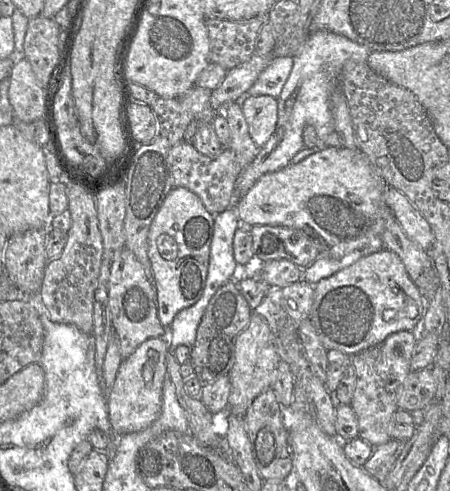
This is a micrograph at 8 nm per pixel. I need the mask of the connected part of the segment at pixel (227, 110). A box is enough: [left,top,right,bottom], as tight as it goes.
[222,102,259,167]

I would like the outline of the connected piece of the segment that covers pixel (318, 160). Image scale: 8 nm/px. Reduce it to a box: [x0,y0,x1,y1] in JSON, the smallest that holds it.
[235,147,389,260]

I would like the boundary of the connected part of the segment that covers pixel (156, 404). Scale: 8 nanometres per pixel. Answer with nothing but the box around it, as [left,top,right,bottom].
[106,337,169,436]

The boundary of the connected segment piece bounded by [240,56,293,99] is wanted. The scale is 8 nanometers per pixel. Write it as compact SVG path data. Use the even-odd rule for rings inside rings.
M279 56L262 70L255 83L240 98L248 96L271 96L277 99L293 66L293 56Z

